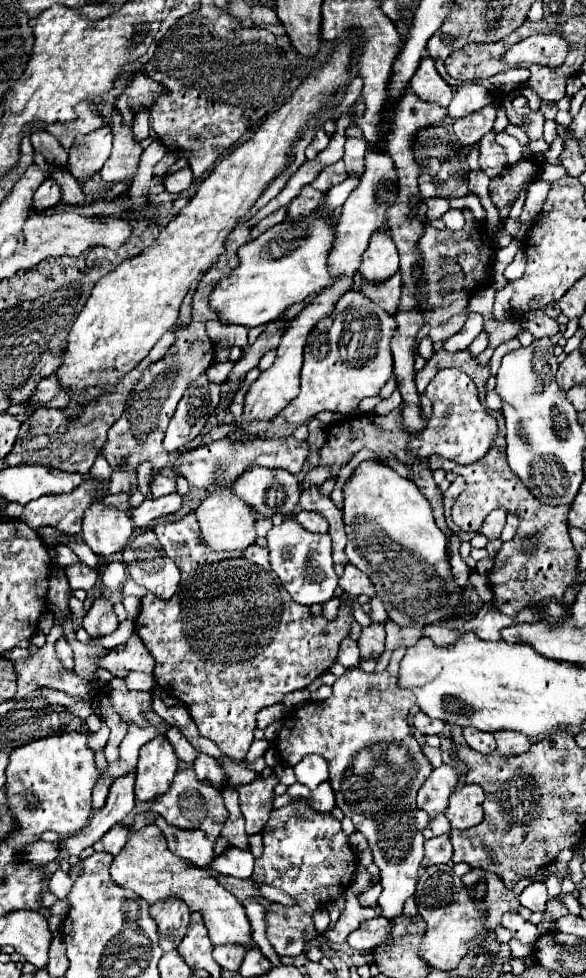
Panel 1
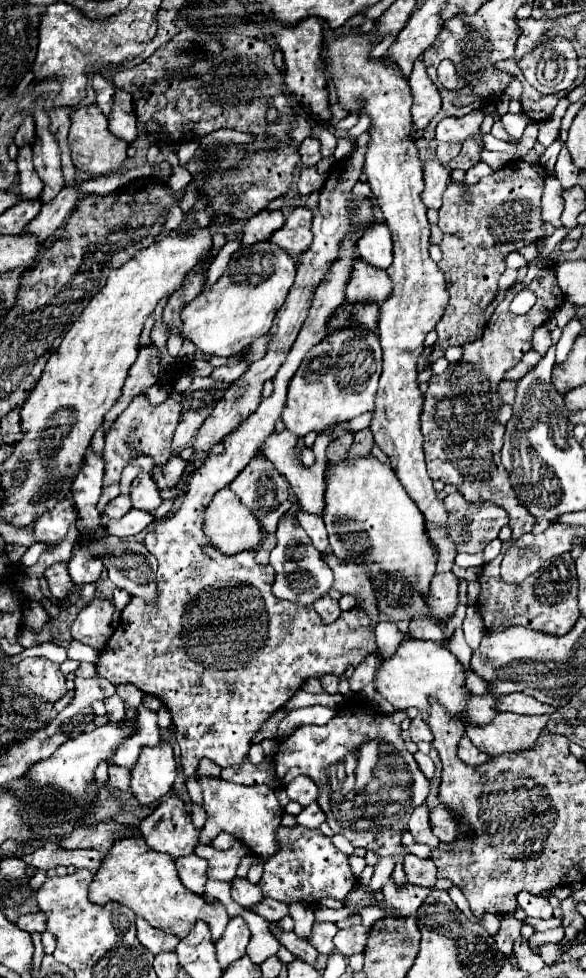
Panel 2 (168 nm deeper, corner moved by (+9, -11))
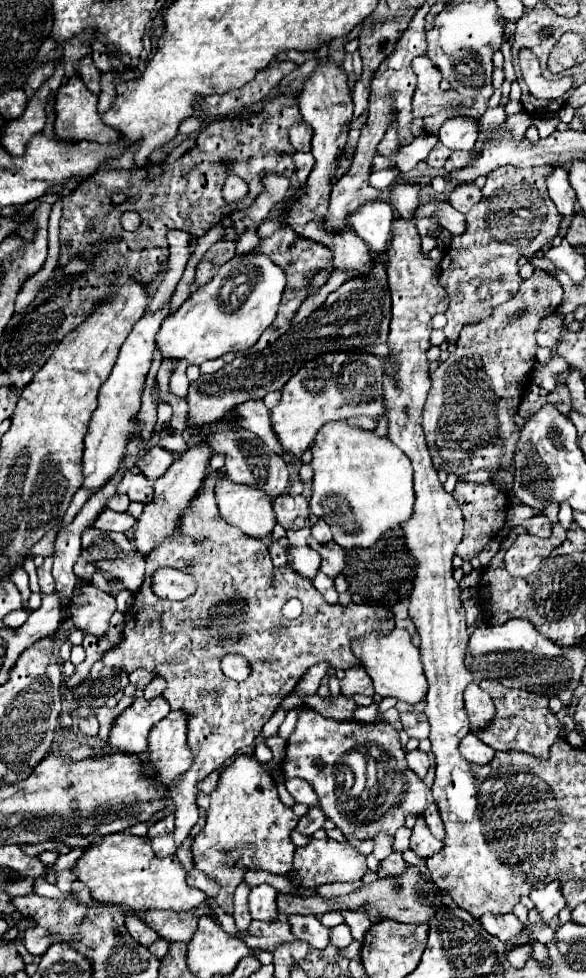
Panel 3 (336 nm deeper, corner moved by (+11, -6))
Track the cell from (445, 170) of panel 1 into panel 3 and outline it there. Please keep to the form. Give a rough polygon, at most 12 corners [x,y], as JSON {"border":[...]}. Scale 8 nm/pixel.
{"border":[[428,201],[416,217],[432,215],[450,233],[464,231],[464,215],[448,201]]}

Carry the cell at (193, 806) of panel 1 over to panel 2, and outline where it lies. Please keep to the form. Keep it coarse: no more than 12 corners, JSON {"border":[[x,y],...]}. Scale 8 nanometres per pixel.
{"border":[[170,794],[138,826],[172,858],[194,852],[198,830]]}

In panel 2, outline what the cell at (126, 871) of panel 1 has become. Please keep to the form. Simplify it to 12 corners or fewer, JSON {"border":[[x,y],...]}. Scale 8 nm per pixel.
{"border":[[142,838],[114,842],[90,882],[94,904],[120,902],[184,938],[212,940],[230,920],[180,882],[174,858]]}

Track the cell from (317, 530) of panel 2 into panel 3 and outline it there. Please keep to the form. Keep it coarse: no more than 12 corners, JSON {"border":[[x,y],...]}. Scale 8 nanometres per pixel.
{"border":[[324,519],[312,525],[312,537],[318,543],[332,541],[330,527]]}

